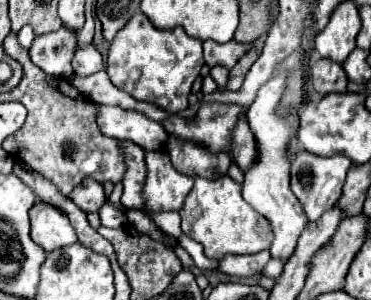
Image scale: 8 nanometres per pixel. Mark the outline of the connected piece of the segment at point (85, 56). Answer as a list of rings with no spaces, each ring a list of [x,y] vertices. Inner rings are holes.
[[[88,45],[88,47],[80,47],[76,51],[72,67],[74,67],[76,75],[86,77],[90,73],[96,73],[96,71],[104,69],[104,61],[102,61],[102,55],[96,51],[96,47]]]

